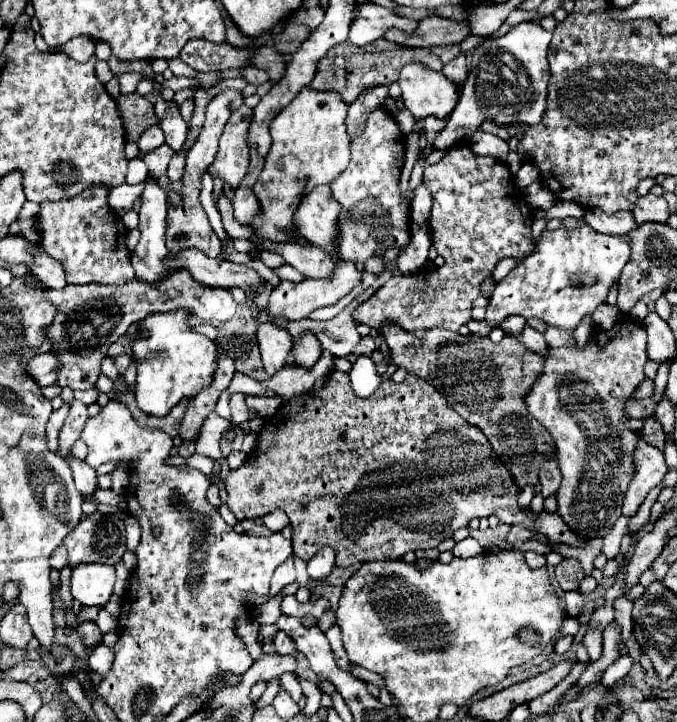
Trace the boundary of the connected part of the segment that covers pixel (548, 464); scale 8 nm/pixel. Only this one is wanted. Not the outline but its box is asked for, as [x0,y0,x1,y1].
[539,461,561,499]

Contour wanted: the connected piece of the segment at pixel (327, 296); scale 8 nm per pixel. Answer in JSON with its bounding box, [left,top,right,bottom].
[269,259,363,319]

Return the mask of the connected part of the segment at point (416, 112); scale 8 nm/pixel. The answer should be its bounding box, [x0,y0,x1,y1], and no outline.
[399,63,461,121]

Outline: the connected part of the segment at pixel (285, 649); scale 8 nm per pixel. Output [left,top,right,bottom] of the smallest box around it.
[271,633,295,653]

